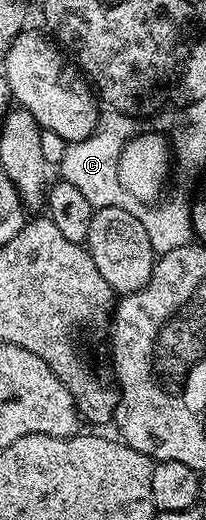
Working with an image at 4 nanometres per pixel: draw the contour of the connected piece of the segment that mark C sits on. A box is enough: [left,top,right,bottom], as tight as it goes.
[59,111,135,208]

